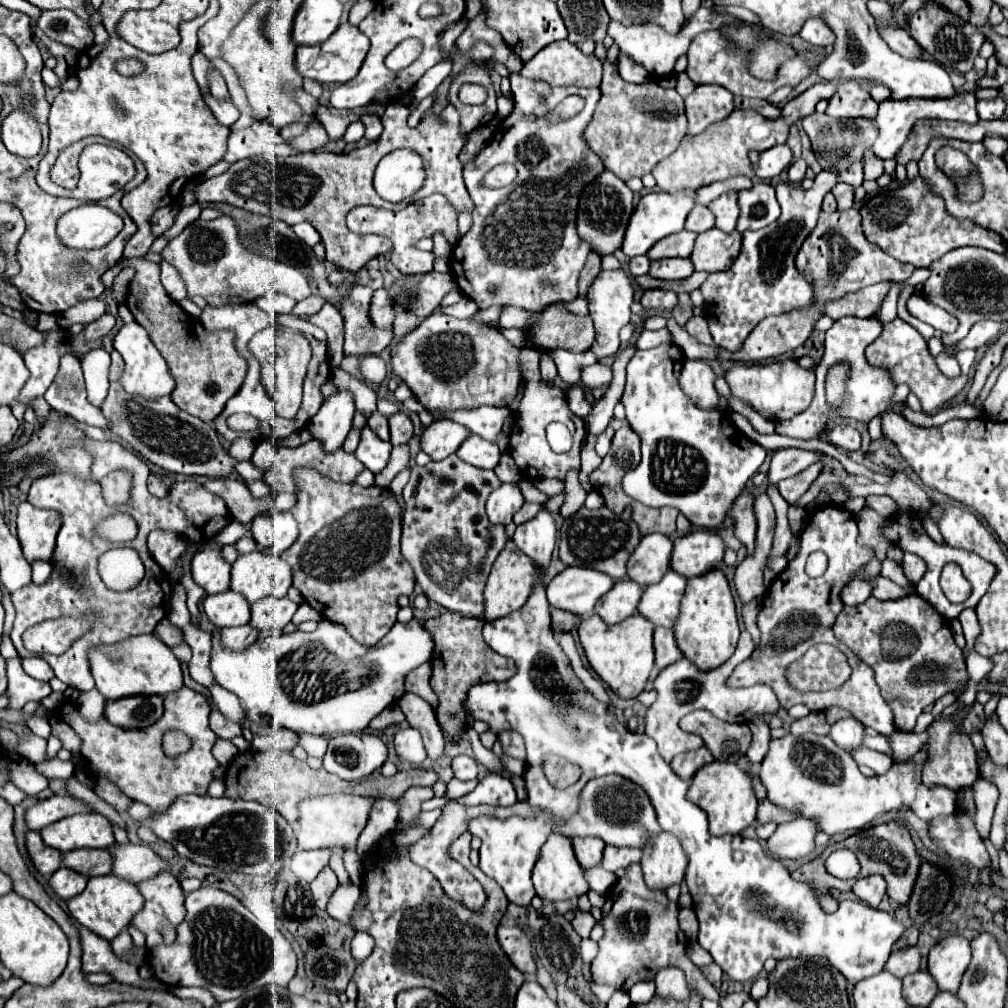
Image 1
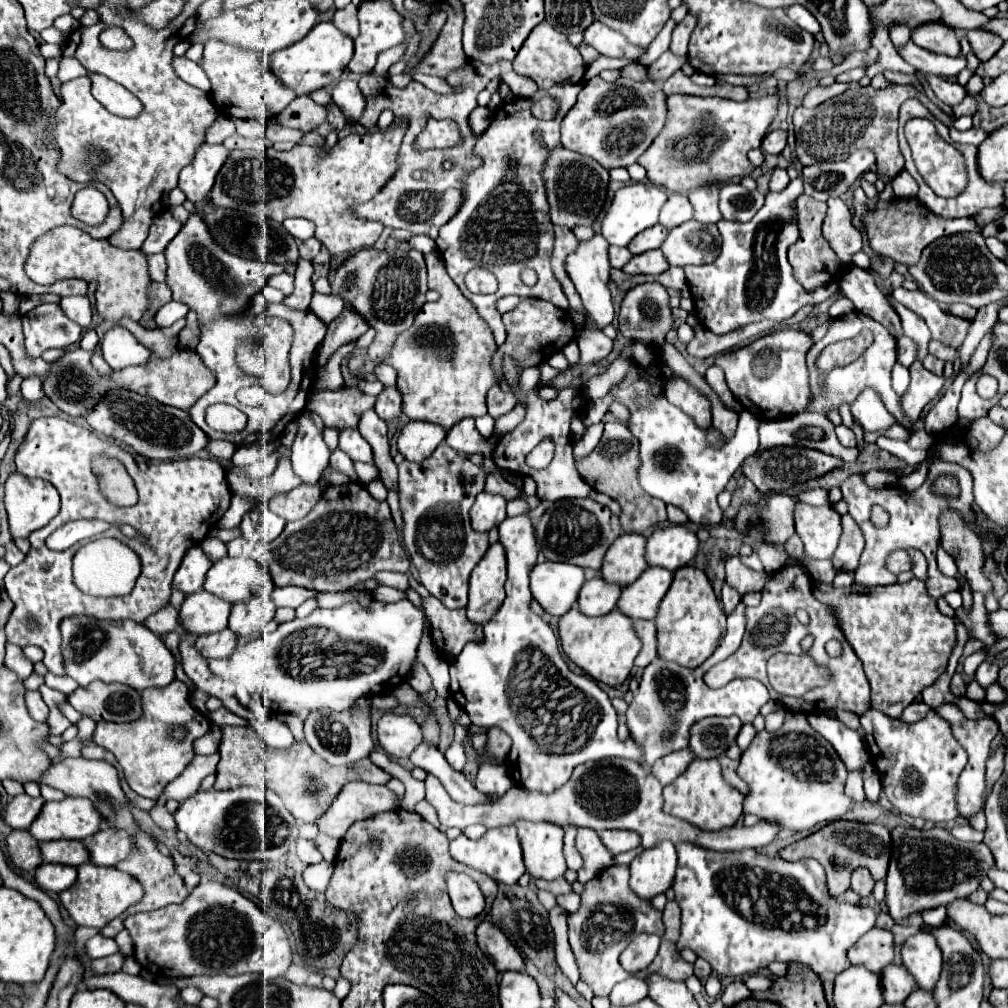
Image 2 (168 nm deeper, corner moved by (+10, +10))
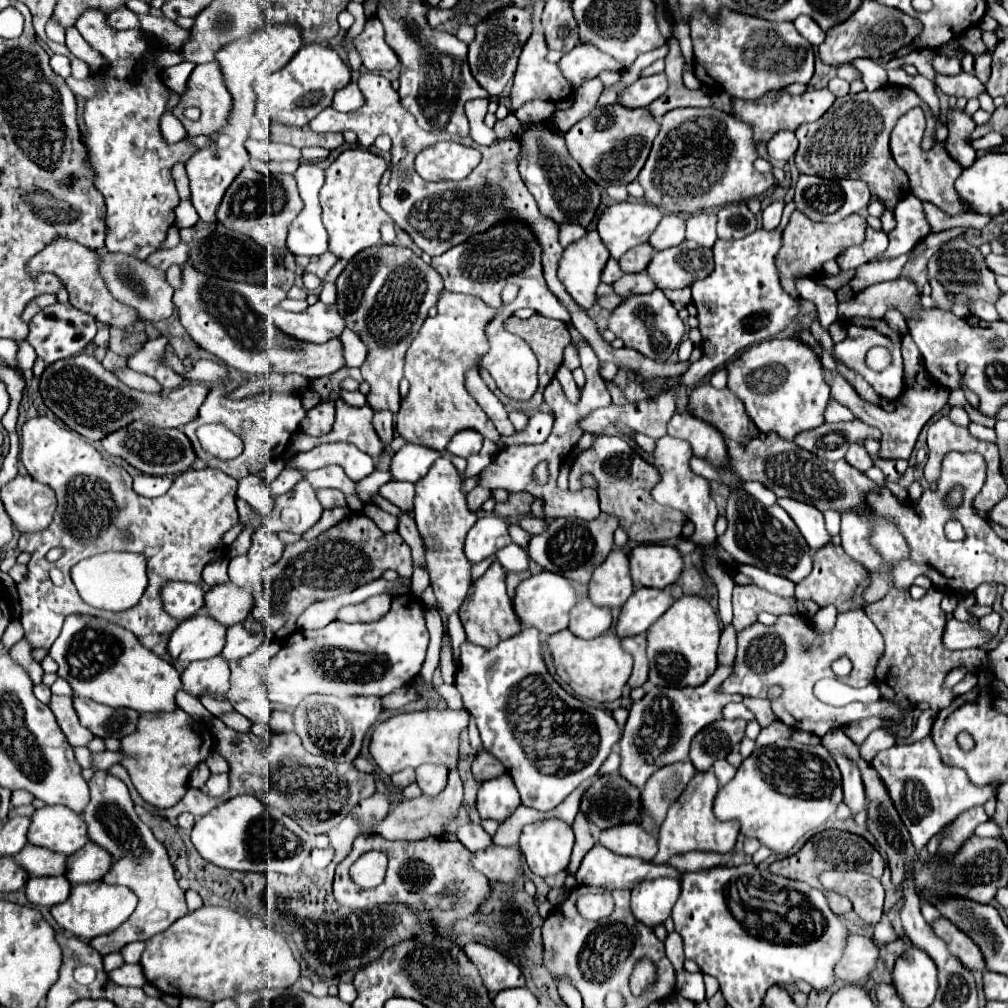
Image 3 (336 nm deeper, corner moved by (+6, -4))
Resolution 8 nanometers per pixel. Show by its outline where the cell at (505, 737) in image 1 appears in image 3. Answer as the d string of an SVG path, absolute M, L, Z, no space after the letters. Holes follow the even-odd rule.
M481 750L477 754L477 758L473 760L473 776L479 780L479 782L485 782L485 780L491 780L491 778L497 778L501 774L505 774L505 766L493 756L489 754L487 750Z

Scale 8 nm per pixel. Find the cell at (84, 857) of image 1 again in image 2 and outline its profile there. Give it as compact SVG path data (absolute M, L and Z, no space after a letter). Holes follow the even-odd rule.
M53 840L41 842L39 846L43 862L57 862L69 866L81 866L89 862L89 854L79 840Z

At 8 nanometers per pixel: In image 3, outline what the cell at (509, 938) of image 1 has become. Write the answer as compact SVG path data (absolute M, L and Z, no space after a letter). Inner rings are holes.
M469 942L465 944L465 954L477 966L485 986L491 990L491 996L505 988L525 986L521 970L495 948L489 948L479 942Z

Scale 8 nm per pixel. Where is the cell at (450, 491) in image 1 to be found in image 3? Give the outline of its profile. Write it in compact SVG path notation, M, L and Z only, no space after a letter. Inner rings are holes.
M441 456L425 478L415 482L415 500L413 500L413 516L417 522L417 530L423 538L425 546L425 564L431 576L431 588L437 598L437 606L445 616L457 614L463 600L473 586L471 578L471 560L465 556L463 542L469 528L477 522L477 514L467 506L467 494L463 492L463 478L457 468L451 464L449 456Z

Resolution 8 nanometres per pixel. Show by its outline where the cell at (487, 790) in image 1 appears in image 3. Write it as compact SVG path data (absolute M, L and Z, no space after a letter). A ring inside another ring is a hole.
M509 774L483 782L477 792L477 808L481 818L493 818L503 822L513 814L519 804L519 792Z

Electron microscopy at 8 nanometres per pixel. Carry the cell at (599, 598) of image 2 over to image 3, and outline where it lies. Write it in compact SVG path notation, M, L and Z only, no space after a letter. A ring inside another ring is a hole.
M589 598L581 600L571 610L569 630L579 638L597 638L605 634L613 624L613 614L607 606L595 606Z

